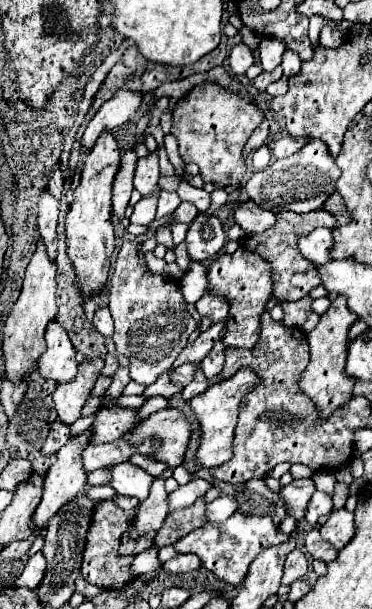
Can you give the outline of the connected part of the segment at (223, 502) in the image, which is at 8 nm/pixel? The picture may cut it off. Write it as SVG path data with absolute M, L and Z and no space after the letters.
M217 497L213 503L207 505L207 521L209 523L221 523L225 521L227 517L231 517L237 509L237 501L231 499L231 497Z

